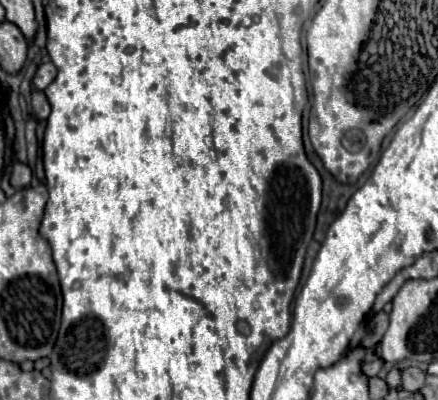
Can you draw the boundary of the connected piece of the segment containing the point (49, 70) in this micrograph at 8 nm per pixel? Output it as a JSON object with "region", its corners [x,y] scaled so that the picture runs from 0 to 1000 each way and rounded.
{"region":[[[103,155],[89,165],[89,175],[75,195],[75,210],[84,215],[84,225],[103,225],[116,210],[116,200],[126,195],[126,185],[130,185],[130,170],[116,155]]]}

